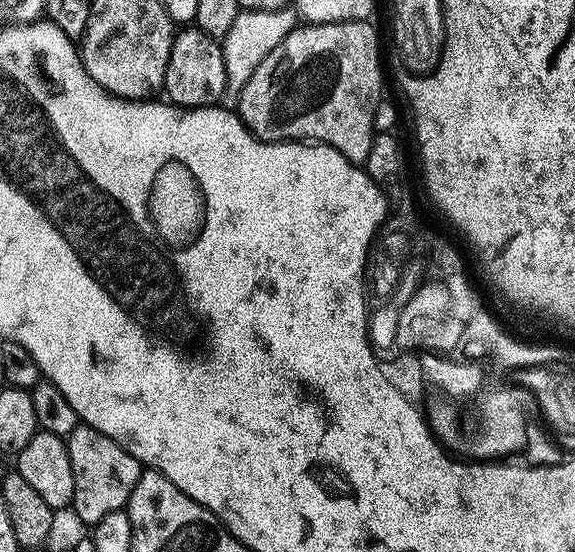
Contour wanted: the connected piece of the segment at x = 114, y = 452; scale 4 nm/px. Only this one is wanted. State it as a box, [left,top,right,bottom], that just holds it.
[65,423,139,527]

